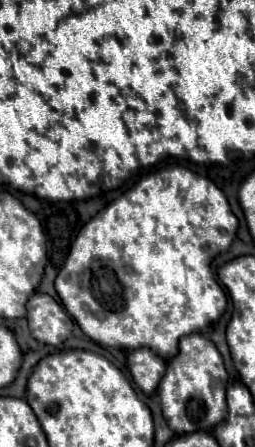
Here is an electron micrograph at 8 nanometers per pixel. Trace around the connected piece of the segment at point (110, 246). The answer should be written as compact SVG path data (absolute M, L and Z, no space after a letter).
M175 165L175 167L167 167L161 169L157 173L151 173L147 177L143 177L133 189L129 189L127 193L123 193L119 199L115 199L113 203L109 203L105 209L101 209L81 231L79 231L75 241L73 241L65 263L55 279L55 289L63 301L63 305L67 307L69 315L75 317L75 321L79 323L81 331L91 337L93 341L97 341L99 345L105 347L119 347L119 349L139 349L139 347L149 347L151 351L155 351L159 357L163 359L171 359L171 355L175 355L175 347L179 337L187 335L187 331L205 331L211 323L215 323L221 313L227 307L227 297L223 293L223 289L219 287L219 283L215 281L215 275L211 271L211 259L215 255L219 255L221 251L229 249L233 237L237 233L237 217L231 213L231 207L223 195L223 191L209 179L189 171L187 167Z

